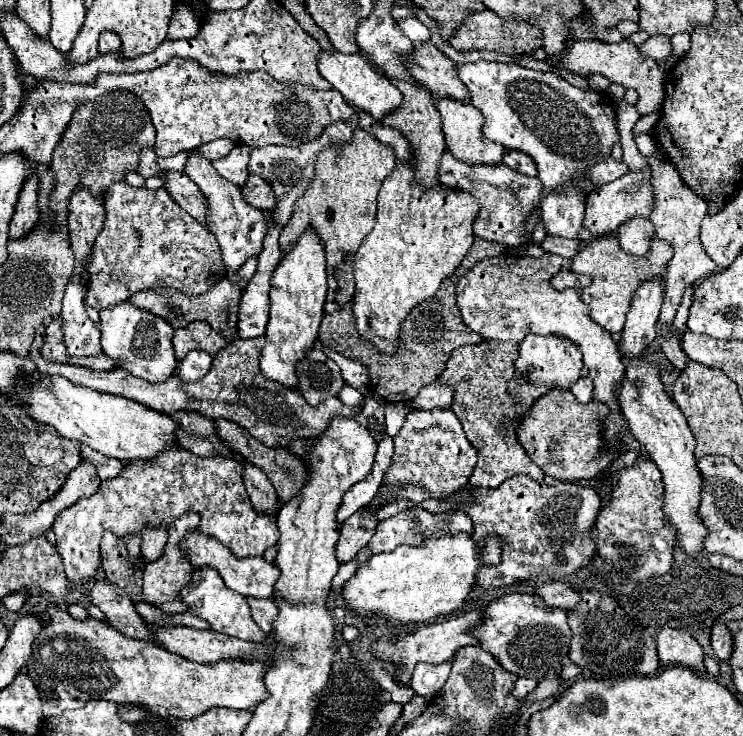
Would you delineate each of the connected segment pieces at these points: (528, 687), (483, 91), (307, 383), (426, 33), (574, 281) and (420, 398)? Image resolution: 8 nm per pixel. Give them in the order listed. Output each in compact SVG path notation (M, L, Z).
M518 678L516 686L514 686L514 696L524 700L536 686L538 686L538 680L534 680L534 678Z
M480 60L474 64L456 64L456 72L468 88L470 102L484 116L484 136L496 144L502 144L504 148L506 146L516 148L534 158L538 166L538 178L544 184L542 194L556 192L556 188L564 182L578 182L584 186L584 190L588 192L594 190L592 182L576 180L574 176L576 172L582 172L582 168L590 168L596 162L608 158L612 146L620 140L620 134L616 130L614 102L606 92L582 90L582 88L568 84L562 76L556 76L552 72L530 70L530 68L522 68L516 64L498 64L498 62Z
M312 348L296 364L298 390L308 404L318 404L330 396L336 396L344 386L340 368L336 362L326 358L320 348Z
M414 16L398 20L398 26L400 26L402 34L408 36L412 42L424 42L430 38L430 30L420 20L416 20Z
M560 270L556 276L552 276L550 284L552 284L556 290L564 290L564 288L580 288L578 276L576 276L572 270Z
M436 378L434 382L420 388L418 396L412 400L412 408L416 408L416 410L446 408L452 404L452 398L454 398L454 388L440 382L440 378Z

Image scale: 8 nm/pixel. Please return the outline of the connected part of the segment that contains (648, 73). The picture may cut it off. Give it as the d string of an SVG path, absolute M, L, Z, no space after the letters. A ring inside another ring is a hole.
M582 40L582 42L574 42L572 48L568 48L564 52L564 58L556 60L548 60L550 64L558 64L574 74L590 74L590 72L598 72L604 74L608 80L618 82L626 88L632 88L638 92L638 106L636 110L644 116L644 114L652 114L658 110L658 106L664 102L664 80L666 80L666 72L658 66L656 60L644 58L638 50L636 44L622 40L618 44L606 44L606 42L598 42L598 40Z

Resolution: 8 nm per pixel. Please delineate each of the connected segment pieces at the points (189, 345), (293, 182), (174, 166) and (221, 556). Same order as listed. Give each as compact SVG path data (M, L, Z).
M190 322L174 332L174 354L180 362L190 350L204 350L214 356L226 346L226 340L210 328L208 322Z
M336 122L332 126L328 126L320 138L308 142L308 144L300 144L296 148L288 148L288 146L264 146L264 148L256 148L252 150L250 156L250 170L256 172L258 176L264 176L264 180L268 180L274 188L276 200L278 200L278 208L272 210L272 216L276 216L276 220L280 220L280 224L286 224L292 216L292 208L294 202L304 194L304 188L312 182L314 176L314 164L316 164L316 156L320 154L320 150L328 148L330 142L348 142L352 138L352 128L346 122Z
M182 152L180 156L172 156L170 160L158 160L158 166L162 170L182 170L184 168L184 160L186 160L186 152Z
M190 530L186 532L186 536L180 540L180 550L182 554L188 558L188 562L192 564L192 568L200 570L204 566L210 566L214 570L218 570L218 574L222 576L224 584L242 594L242 596L260 596L260 598L272 598L272 592L274 592L274 584L280 576L278 568L274 564L268 564L262 556L244 556L244 558L238 558L238 556L232 556L232 552L222 546L216 538L212 536L206 536L198 530Z

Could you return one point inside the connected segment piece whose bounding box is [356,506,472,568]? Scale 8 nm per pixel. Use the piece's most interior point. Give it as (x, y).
(414, 526)

